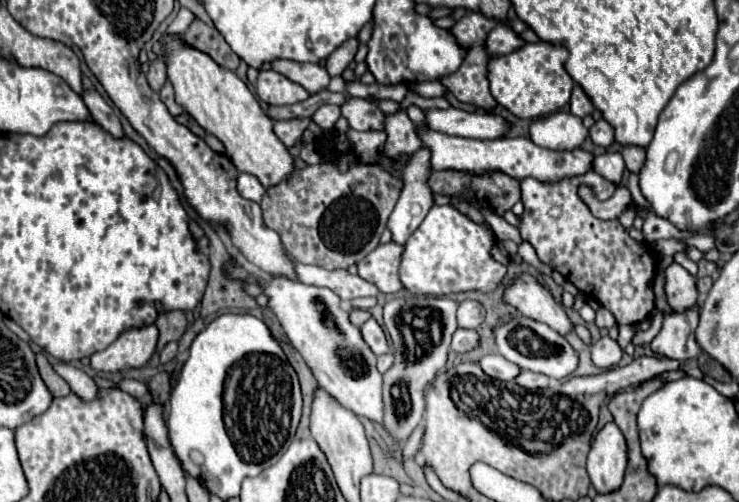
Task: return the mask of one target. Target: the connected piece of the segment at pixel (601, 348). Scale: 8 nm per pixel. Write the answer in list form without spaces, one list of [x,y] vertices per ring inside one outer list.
[[[601,337],[597,343],[591,345],[591,359],[601,369],[615,367],[621,361],[621,355],[621,347],[611,337]]]

